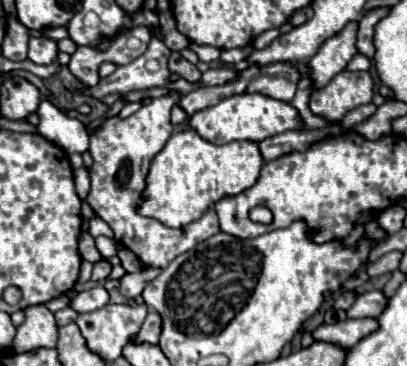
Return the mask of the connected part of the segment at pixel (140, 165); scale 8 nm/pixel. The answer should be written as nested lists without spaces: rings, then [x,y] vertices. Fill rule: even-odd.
[[[170,92],[168,96],[156,98],[150,104],[142,106],[128,118],[106,118],[102,126],[90,134],[90,154],[94,158],[94,164],[90,168],[92,184],[86,202],[114,230],[114,236],[126,248],[130,248],[146,266],[152,268],[166,268],[176,256],[192,250],[196,244],[208,240],[220,230],[214,208],[208,208],[200,220],[194,220],[184,228],[168,228],[158,220],[144,218],[136,212],[140,204],[140,194],[144,190],[148,164],[152,156],[156,156],[160,148],[164,148],[174,130],[170,122],[170,110],[178,98],[180,96],[176,92]]]

